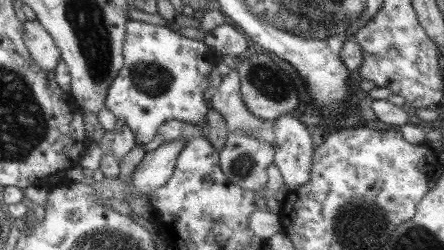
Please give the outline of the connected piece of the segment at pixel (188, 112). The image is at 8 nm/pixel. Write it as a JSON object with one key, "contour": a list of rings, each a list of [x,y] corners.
{"contour":[[[128,19],[125,22],[123,63],[107,90],[104,107],[123,121],[136,144],[144,145],[168,120],[180,120],[196,126],[209,108],[204,101],[208,75],[217,59],[202,41],[180,35],[172,27]]]}

